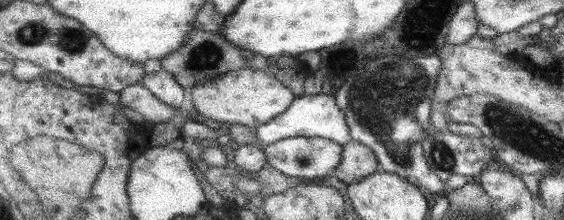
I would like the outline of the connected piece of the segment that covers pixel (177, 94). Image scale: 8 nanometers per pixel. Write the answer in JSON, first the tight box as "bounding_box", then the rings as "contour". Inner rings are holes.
{"bounding_box":[143,68,187,110],"contour":[[[164,68],[145,75],[143,82],[159,100],[176,110],[179,110],[186,100],[187,91],[176,80],[176,77]]]}

